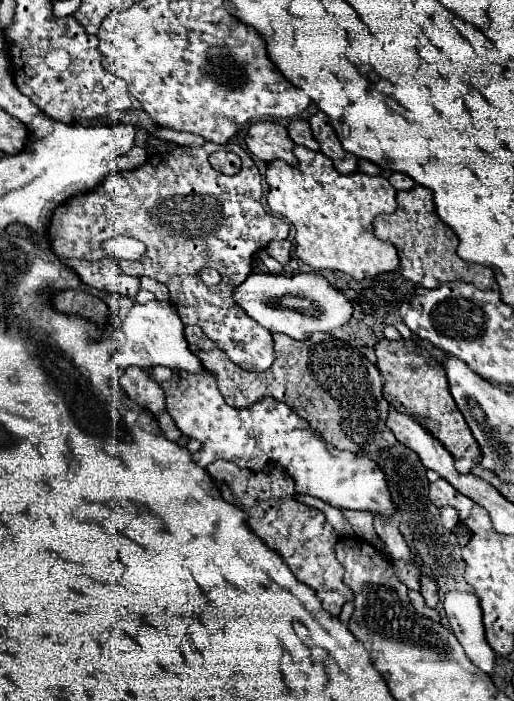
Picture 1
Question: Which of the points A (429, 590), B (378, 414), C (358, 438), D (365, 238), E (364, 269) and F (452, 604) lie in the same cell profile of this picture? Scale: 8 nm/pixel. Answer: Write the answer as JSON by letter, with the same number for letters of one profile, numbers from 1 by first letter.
{"A":1,"B":2,"C":2,"D":3,"E":3,"F":4}

